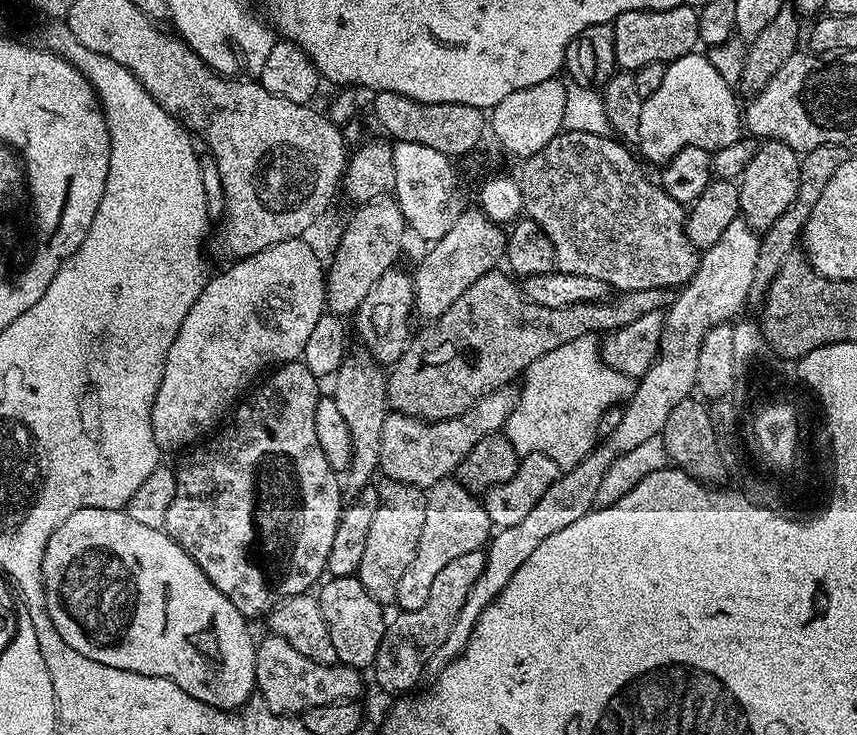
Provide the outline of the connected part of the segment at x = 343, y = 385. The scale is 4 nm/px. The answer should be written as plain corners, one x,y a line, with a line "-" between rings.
345,355
340,369
334,374
336,392
334,399
338,402
338,410
346,426
350,426
352,439
352,465
346,473
346,484
359,490
369,487
372,475
377,475
380,466
380,451
382,450
382,422
386,422
389,414
388,382
386,372
376,360
367,355

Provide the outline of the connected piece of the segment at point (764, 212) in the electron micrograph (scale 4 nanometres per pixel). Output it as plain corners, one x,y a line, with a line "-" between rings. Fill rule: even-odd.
764,140
738,179
740,216
754,230
766,230
794,202
800,181
800,156
781,140

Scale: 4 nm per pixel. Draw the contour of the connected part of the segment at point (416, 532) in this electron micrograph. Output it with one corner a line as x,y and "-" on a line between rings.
389,479
383,483
378,488
380,504
374,510
374,523
366,537
366,551
362,553
358,575
362,586
366,586
366,594
381,606
388,606
396,599
402,574
406,574
410,562
414,562
414,554
418,554
418,538
422,538
422,526
426,523
426,498
425,489
412,484

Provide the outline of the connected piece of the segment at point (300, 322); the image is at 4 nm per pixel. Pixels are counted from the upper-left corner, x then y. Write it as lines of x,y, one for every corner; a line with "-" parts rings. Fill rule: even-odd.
301,238
278,242
258,254
237,259
225,276
213,280
211,277
205,283
194,306
182,318
182,326
166,354
162,382
152,403
152,429
161,450
184,450
195,445
225,419
229,409
249,391
248,383
259,372
267,373
273,366
303,357
306,338
310,338
318,318
326,312
326,268
323,263
320,265
315,250
306,241

